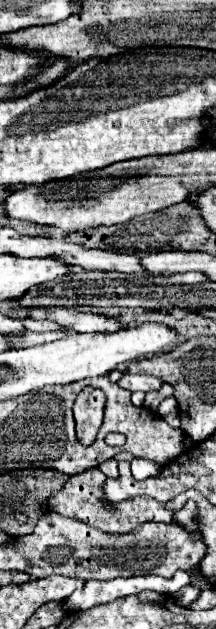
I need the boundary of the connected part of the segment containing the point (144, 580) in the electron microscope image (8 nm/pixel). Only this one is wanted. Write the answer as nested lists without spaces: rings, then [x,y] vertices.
[[[178,570],[172,578],[160,578],[160,576],[132,576],[132,578],[114,578],[114,580],[88,580],[84,590],[75,590],[64,602],[64,607],[75,608],[78,610],[65,610],[67,612],[88,610],[94,608],[98,604],[108,604],[116,598],[122,596],[130,596],[130,594],[138,594],[144,590],[156,590],[156,592],[164,592],[164,594],[176,594],[180,588],[192,584],[194,574],[190,570]]]

